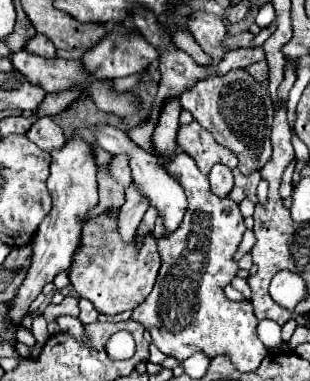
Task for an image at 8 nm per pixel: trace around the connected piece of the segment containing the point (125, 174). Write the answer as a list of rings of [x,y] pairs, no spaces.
[[[119,154],[113,158],[113,162],[107,166],[107,172],[111,174],[111,178],[115,182],[119,182],[121,186],[129,186],[131,184],[131,168],[129,168],[129,160],[125,154]]]

